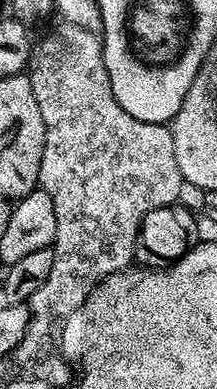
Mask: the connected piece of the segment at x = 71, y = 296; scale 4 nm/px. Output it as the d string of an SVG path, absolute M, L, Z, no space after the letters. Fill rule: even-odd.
M58 25L62 26L56 27L51 34L44 35L39 42L37 39L28 63L28 77L32 84L32 93L36 96L36 104L40 104L40 116L44 116L44 128L46 129L44 132L44 156L40 160L38 186L44 192L48 192L48 196L52 196L52 204L56 207L56 236L52 247L54 251L52 272L48 276L48 280L44 280L42 287L36 288L36 292L32 292L28 303L30 319L28 320L28 332L24 332L22 354L34 354L34 350L38 350L38 346L46 346L46 334L50 334L50 326L54 326L54 322L66 322L68 316L72 316L72 312L76 312L76 308L80 308L80 304L84 304L84 300L88 300L90 293L104 279L126 269L135 261L133 246L136 246L139 241L138 227L141 226L144 216L148 216L148 212L152 212L156 208L175 205L179 201L178 193L184 190L182 173L176 164L176 148L172 140L170 126L160 122L136 120L136 116L128 116L128 112L124 112L124 108L120 108L116 96L112 96L108 72L104 68L101 37L95 31L85 30L79 26Z

